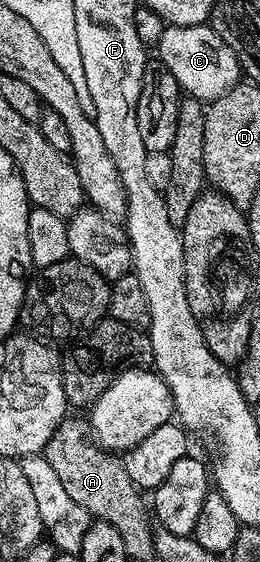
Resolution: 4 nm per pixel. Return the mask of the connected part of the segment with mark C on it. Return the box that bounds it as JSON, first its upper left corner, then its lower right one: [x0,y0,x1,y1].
[155,26,243,101]

